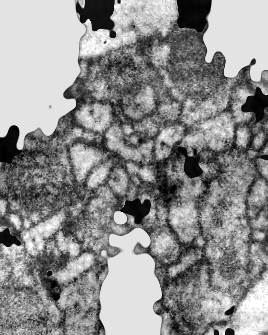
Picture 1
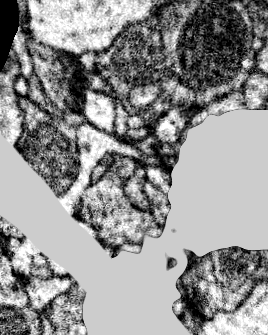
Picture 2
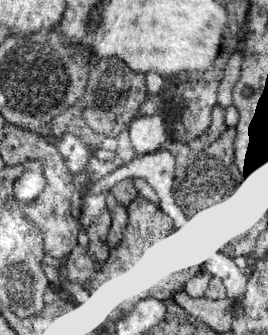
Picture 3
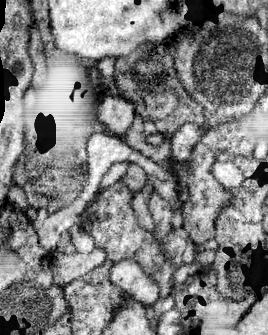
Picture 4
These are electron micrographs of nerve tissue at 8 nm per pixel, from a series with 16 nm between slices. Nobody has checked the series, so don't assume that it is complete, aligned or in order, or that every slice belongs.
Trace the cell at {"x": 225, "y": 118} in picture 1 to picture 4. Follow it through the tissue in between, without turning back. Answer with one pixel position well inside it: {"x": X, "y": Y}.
{"x": 202, "y": 198}

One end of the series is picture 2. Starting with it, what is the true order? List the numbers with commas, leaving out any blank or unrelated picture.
2, 3, 4, 1

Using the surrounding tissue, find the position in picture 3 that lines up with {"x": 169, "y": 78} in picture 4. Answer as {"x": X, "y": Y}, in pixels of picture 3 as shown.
{"x": 92, "y": 94}

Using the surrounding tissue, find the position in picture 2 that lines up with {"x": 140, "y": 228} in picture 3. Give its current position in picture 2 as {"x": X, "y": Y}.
{"x": 114, "y": 199}

